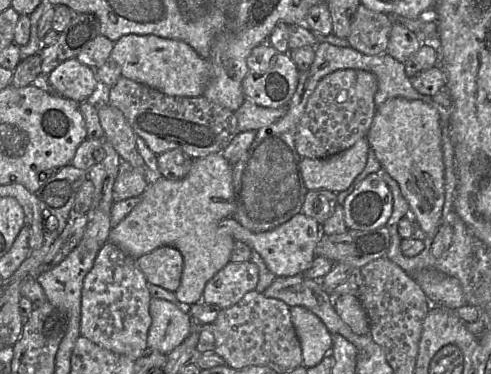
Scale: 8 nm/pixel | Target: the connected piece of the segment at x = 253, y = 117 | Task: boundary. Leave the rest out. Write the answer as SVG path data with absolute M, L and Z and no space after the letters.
M250 99L234 111L239 132L257 131L281 119L288 110L288 104L279 108L259 106Z

